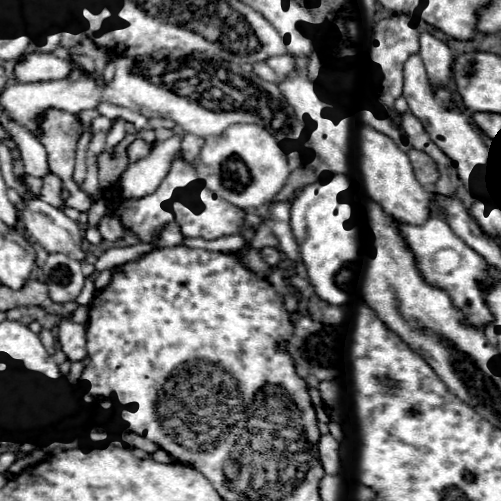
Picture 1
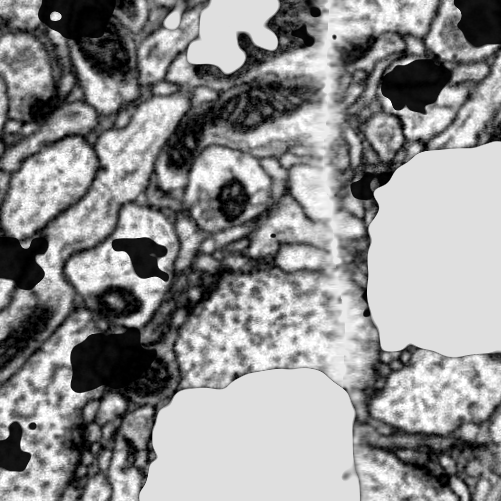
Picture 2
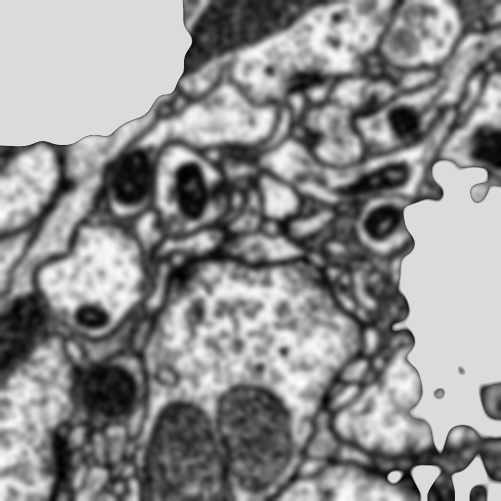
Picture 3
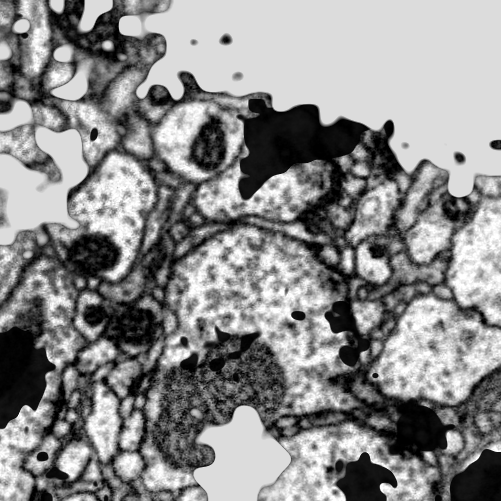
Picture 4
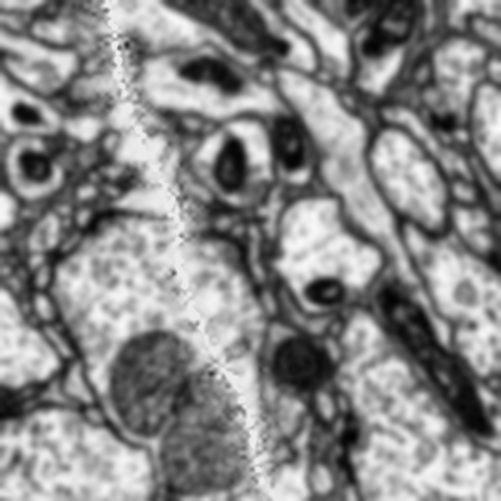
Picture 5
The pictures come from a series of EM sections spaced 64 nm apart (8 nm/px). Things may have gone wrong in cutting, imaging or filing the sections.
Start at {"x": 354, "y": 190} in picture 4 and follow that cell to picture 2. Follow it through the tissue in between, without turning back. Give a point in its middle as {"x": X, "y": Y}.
{"x": 384, "y": 131}

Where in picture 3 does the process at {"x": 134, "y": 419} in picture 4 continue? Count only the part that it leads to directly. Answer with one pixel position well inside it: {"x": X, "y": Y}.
{"x": 133, "y": 500}

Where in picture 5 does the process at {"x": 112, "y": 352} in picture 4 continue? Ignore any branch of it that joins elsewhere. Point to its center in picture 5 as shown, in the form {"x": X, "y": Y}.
{"x": 322, "y": 403}

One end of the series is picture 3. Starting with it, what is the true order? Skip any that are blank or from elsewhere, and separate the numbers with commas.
3, 5, 2, 1, 4

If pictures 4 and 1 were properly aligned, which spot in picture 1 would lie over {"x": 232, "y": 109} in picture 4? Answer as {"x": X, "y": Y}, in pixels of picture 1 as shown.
{"x": 208, "y": 133}

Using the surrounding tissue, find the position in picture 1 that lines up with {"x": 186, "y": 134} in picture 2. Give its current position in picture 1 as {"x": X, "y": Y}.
{"x": 277, "y": 110}

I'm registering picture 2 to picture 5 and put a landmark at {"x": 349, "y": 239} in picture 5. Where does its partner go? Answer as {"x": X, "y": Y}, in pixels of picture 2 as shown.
{"x": 104, "y": 246}

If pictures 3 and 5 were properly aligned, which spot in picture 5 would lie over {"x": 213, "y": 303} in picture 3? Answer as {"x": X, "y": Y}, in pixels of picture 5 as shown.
{"x": 200, "y": 272}

